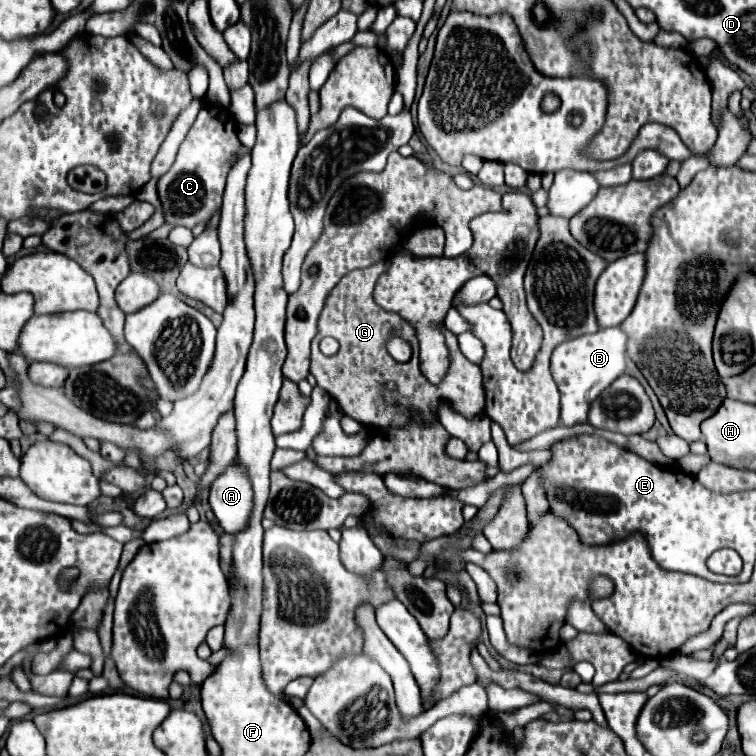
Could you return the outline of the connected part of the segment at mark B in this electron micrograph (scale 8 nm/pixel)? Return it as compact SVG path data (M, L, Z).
M612 327L564 341L552 351L550 369L562 395L562 425L586 423L590 403L626 369L626 335L620 327Z

